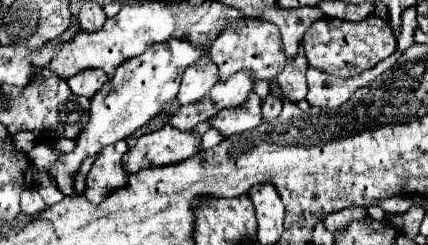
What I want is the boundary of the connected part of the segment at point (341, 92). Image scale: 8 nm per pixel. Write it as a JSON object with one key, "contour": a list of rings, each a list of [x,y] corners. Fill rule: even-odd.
{"contour":[[[401,51],[393,53],[391,57],[387,57],[385,61],[381,61],[379,65],[375,65],[373,69],[369,71],[363,71],[359,73],[357,77],[351,77],[351,79],[339,79],[339,77],[331,77],[331,75],[325,75],[317,69],[309,69],[307,71],[307,83],[309,83],[309,93],[307,93],[307,101],[313,105],[313,107],[327,107],[327,109],[337,109],[339,105],[343,105],[351,95],[353,91],[369,85],[375,77],[379,77],[383,71],[389,69],[389,65],[397,63]]]}

